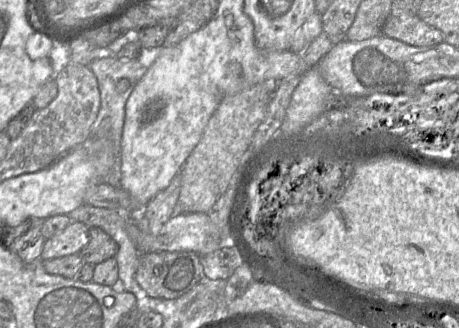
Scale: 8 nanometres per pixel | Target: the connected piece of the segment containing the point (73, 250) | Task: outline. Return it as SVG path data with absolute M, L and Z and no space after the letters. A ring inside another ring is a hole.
M72 221L61 232L46 239L41 253L42 260L50 260L78 254L89 242L89 227Z

